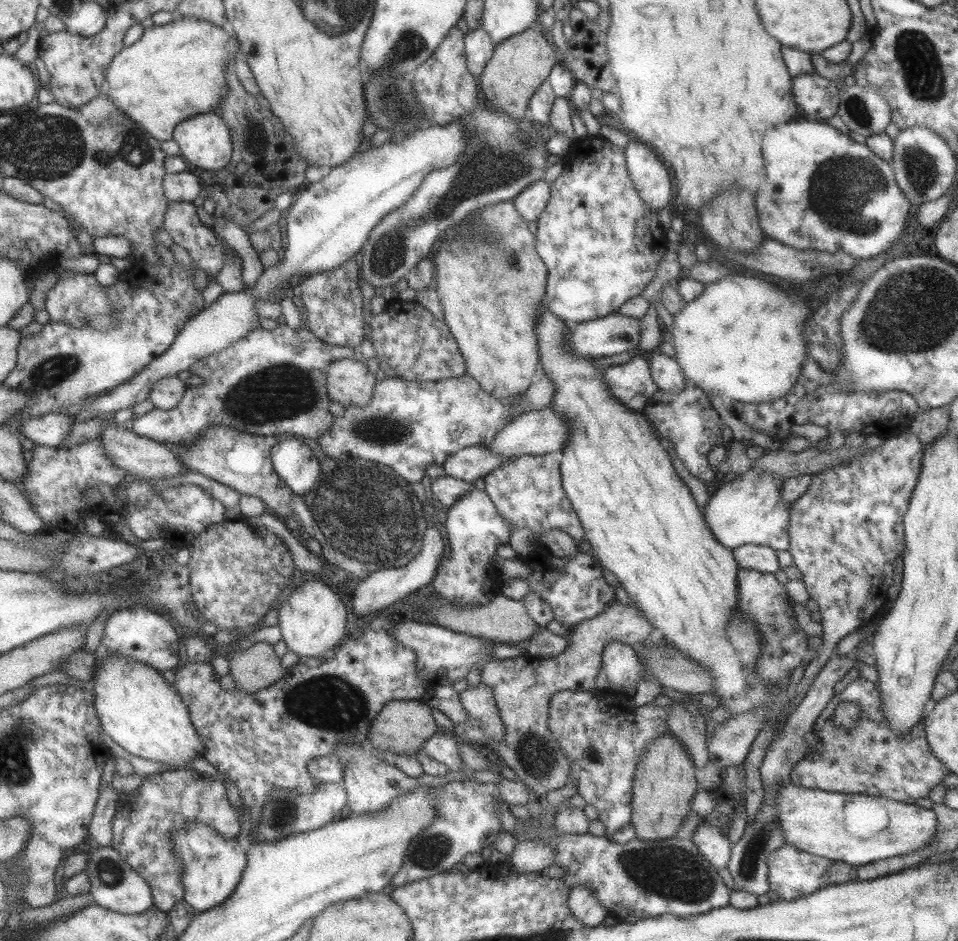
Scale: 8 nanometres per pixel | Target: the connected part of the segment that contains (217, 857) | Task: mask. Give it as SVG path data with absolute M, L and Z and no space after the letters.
M194 823L185 829L178 829L174 834L174 855L182 863L181 884L183 884L183 900L191 904L198 912L214 908L227 900L238 883L247 865L247 852L242 850L242 846L235 838L224 838L218 834L216 829L208 823Z

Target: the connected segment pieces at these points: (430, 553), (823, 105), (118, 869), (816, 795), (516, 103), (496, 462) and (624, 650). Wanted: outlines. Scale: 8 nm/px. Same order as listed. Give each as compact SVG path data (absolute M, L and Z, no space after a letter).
M435 524L428 527L424 533L424 540L421 551L406 566L400 568L388 568L388 570L378 570L372 572L364 580L361 580L353 590L353 614L356 618L373 617L380 613L380 610L386 606L390 606L396 600L404 598L409 594L416 593L422 586L429 585L434 575L437 573L439 562L443 557L446 544L442 532L440 532Z
M818 73L799 74L792 77L795 103L806 112L810 121L825 120L837 114L841 90L833 80Z
M112 847L89 853L86 871L90 875L93 900L97 905L122 914L140 914L155 907L150 885Z
M793 780L784 783L775 796L778 806L778 818L784 829L784 842L788 846L804 850L804 853L817 857L842 861L858 867L871 862L886 860L893 856L906 856L926 849L934 839L939 818L934 809L915 804L906 804L884 797L873 797L864 793L831 793L820 789L808 789L793 784Z
M526 30L495 45L493 57L478 77L482 97L512 118L527 119L529 102L534 91L549 77L554 65L561 63L561 55L543 32Z
M487 445L468 446L451 454L443 462L446 476L472 483L478 478L485 477L492 470L496 470L510 456L494 454Z
M616 640L603 648L601 668L613 690L625 689L631 694L645 673L635 646Z

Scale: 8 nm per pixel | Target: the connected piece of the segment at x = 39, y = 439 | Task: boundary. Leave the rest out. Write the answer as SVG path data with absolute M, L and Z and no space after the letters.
M63 412L43 414L21 422L23 436L32 440L36 445L60 447L68 431L73 428L75 417Z

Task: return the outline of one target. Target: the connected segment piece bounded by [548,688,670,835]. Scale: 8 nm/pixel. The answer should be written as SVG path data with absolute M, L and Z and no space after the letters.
M594 688L589 691L563 690L552 696L549 707L548 729L556 742L560 743L560 749L570 762L570 778L568 784L576 786L578 794L592 804L598 811L598 819L605 824L607 835L611 835L622 827L631 823L633 797L633 777L636 773L636 762L648 745L656 741L658 737L668 733L668 707L648 704L646 706L634 706L633 698L622 694L610 694Z

